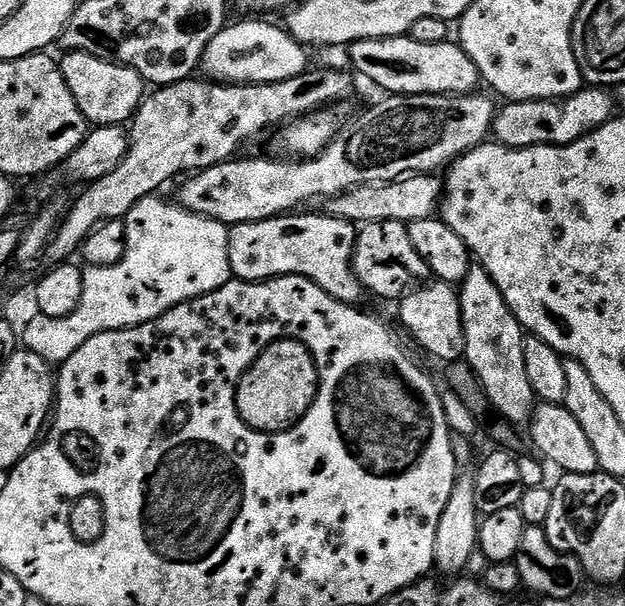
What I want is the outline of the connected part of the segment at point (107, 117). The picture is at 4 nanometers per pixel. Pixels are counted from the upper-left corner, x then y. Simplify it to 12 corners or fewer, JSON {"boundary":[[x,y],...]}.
{"boundary":[[81,51],[59,61],[92,126],[122,126],[147,93],[137,70]]}

